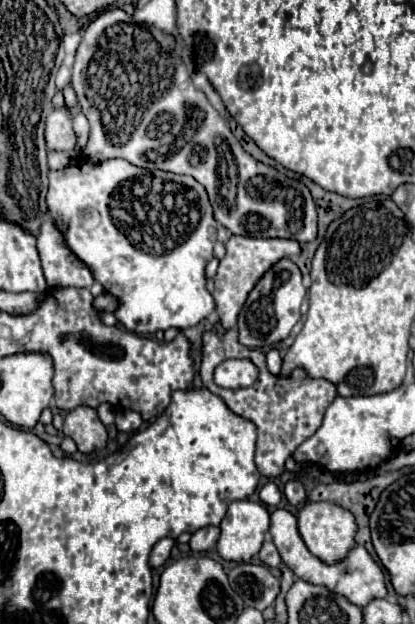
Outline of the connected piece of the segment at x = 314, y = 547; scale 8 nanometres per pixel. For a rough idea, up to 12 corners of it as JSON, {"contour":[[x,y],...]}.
{"contour":[[333,502],[299,510],[299,534],[325,564],[355,548],[357,522]]}

